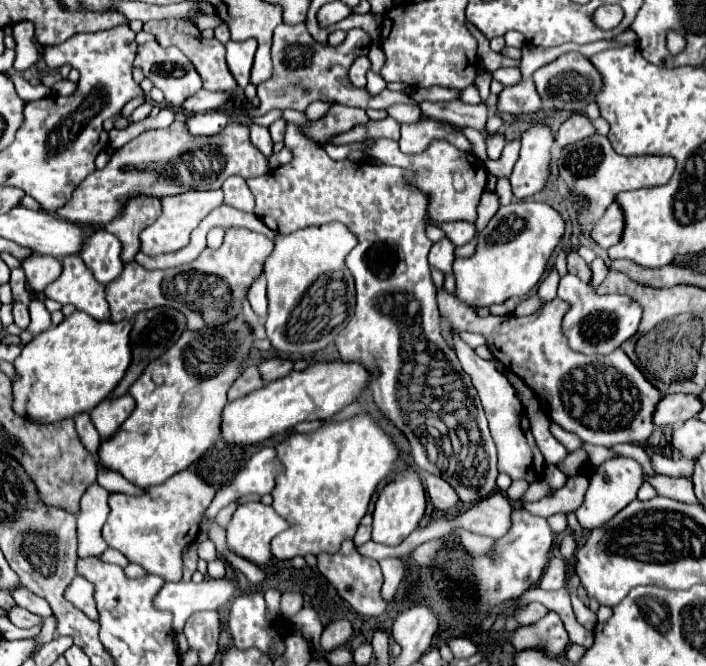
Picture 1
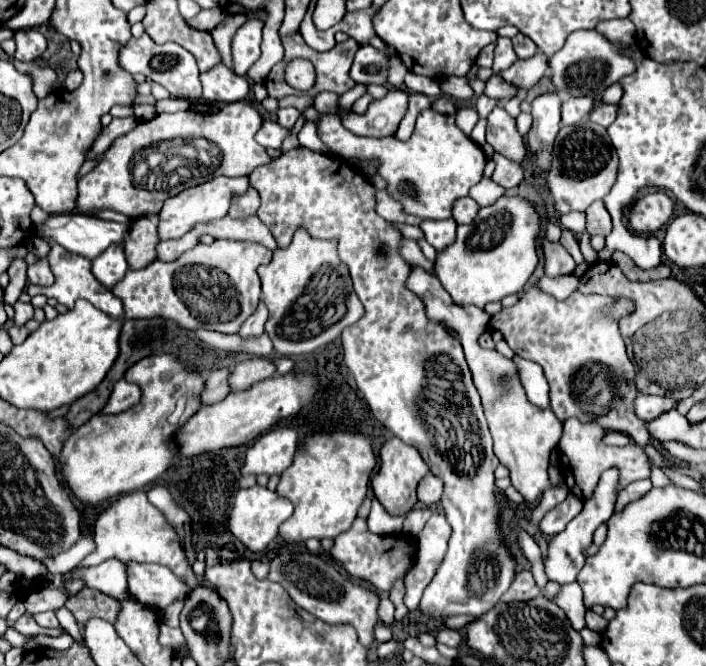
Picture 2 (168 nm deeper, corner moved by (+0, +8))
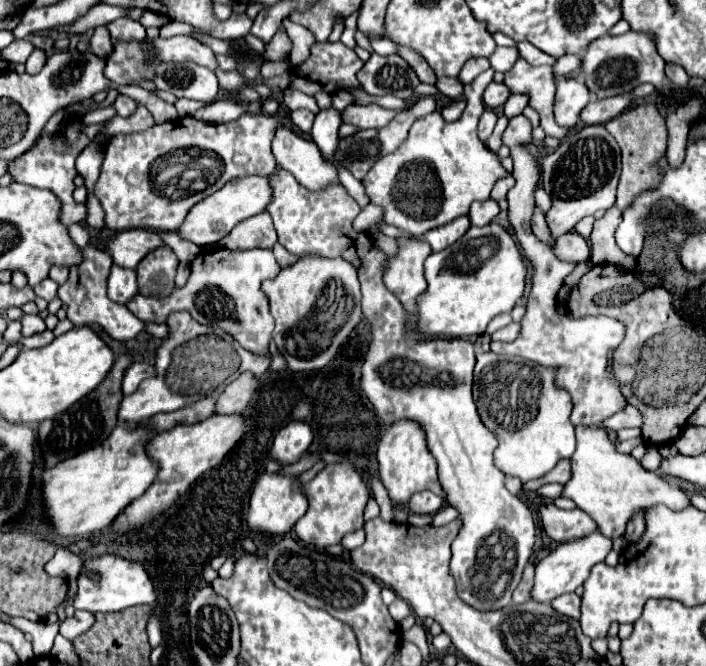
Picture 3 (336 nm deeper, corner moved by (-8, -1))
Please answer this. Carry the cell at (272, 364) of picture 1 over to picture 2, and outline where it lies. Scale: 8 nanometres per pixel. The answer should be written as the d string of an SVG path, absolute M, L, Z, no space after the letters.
M252 357L252 359L240 361L232 367L230 377L228 377L228 385L230 385L230 391L236 393L236 391L244 391L244 389L252 387L254 383L264 381L272 375L276 375L276 367L270 359Z

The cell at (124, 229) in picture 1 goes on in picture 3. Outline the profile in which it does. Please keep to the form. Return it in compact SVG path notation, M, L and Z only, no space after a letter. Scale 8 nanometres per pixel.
M160 246L136 268L137 284L142 296L168 296L174 288L174 274L178 268L178 258L168 246Z

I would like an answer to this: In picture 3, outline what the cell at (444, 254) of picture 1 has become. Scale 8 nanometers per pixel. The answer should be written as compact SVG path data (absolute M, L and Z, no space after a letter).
M460 216L460 218L456 218L452 224L444 224L444 226L440 226L440 228L428 230L428 232L424 234L424 240L432 246L432 252L440 252L440 250L448 248L450 244L454 244L468 228L470 228L468 216Z

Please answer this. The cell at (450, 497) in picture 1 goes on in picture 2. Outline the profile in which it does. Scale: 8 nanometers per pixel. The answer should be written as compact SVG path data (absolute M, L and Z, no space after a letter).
M428 473L420 483L418 483L418 489L416 489L416 497L418 497L418 503L422 505L434 505L442 499L442 491L444 491L444 483L434 477L432 473Z

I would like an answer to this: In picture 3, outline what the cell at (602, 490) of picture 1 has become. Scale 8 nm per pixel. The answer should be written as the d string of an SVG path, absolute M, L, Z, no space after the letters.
M594 530L588 536L574 538L570 542L560 544L556 550L552 550L546 558L542 558L536 564L536 578L534 578L534 588L532 588L532 600L536 600L536 602L552 602L556 596L574 592L576 588L580 588L588 580L590 570L598 562L604 562L606 554L610 550L612 550L612 542L610 542L610 538L602 536L600 530Z

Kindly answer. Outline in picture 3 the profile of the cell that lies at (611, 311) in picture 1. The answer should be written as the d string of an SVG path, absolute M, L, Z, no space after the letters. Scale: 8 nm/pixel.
M536 208L536 212L534 212L534 216L532 216L532 232L534 232L534 236L538 238L538 240L542 240L548 248L554 248L556 246L556 240L554 240L554 236L552 236L552 232L550 232L550 228L548 228L548 224L546 224L546 218L544 218L544 214Z

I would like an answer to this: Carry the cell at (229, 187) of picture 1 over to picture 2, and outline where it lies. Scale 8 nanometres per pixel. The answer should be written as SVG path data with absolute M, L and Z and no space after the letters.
M250 187L250 191L246 195L240 195L238 199L232 201L232 207L230 207L230 217L232 219L246 219L246 217L252 217L256 215L260 207L260 197L258 197L258 191Z

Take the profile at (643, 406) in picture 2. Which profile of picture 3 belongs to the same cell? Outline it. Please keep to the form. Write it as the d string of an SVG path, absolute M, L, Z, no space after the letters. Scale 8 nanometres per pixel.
M626 406L624 412L618 412L618 416L612 416L608 418L602 426L606 430L622 430L622 428L640 428L644 424L644 418L642 418L642 412L636 408L636 406Z

